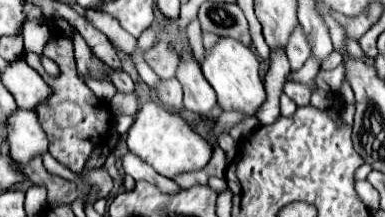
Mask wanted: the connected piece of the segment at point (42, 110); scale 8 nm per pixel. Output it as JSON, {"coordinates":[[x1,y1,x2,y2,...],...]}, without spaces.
{"coordinates":[[53,34,51,40,45,44,43,54,53,58,61,66,63,74,59,78,47,76,47,72,43,70,43,66,39,62,39,54,25,52,25,62,29,66,33,66,43,78,47,78,47,84,51,88,49,98,43,100,35,108,35,112,39,116,39,124,41,124,43,132,47,134,51,156,57,162,61,162,63,166,67,166,69,170,81,172,87,158,89,158,89,154,91,154,91,150,105,142,107,130,111,128,111,112,109,112,109,106,105,106,105,102,97,100,97,96,89,90,89,86,77,76,75,58,73,58,73,44,71,44,69,38]]}

